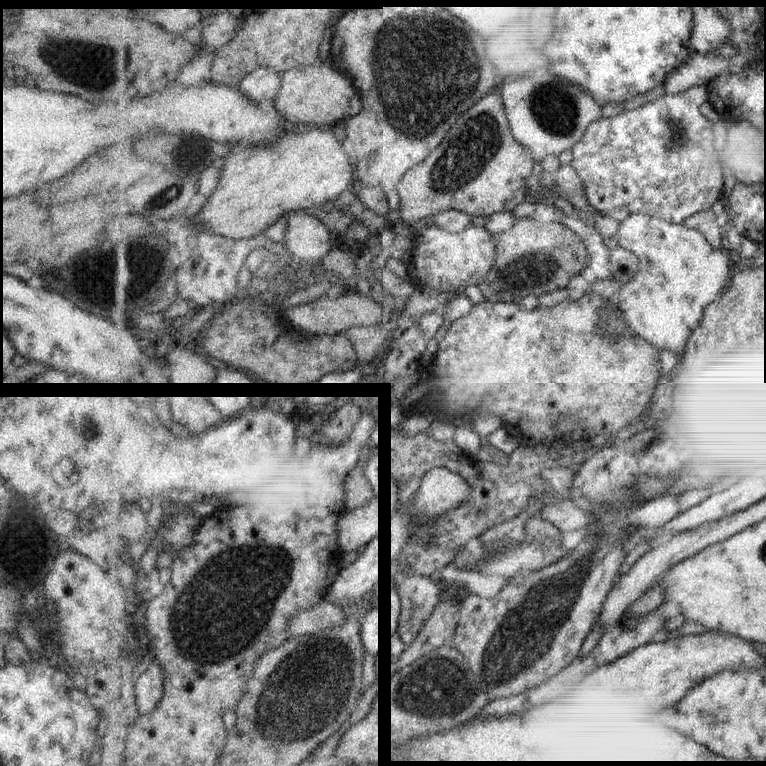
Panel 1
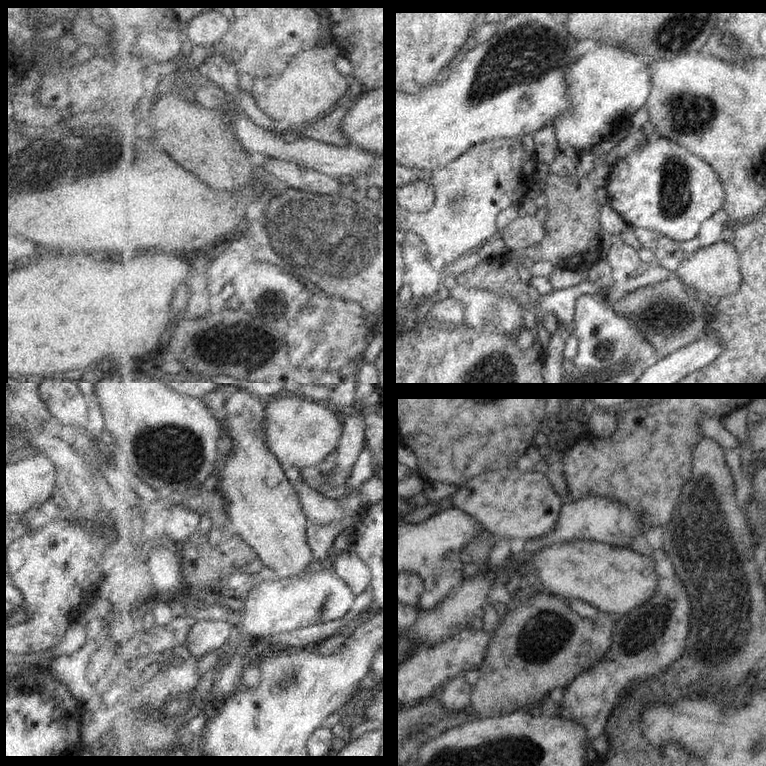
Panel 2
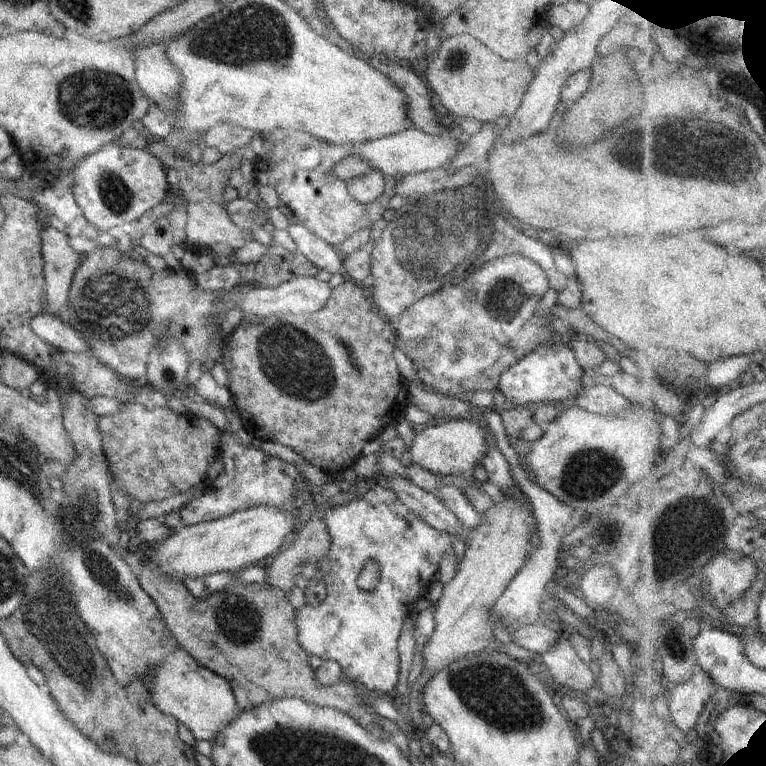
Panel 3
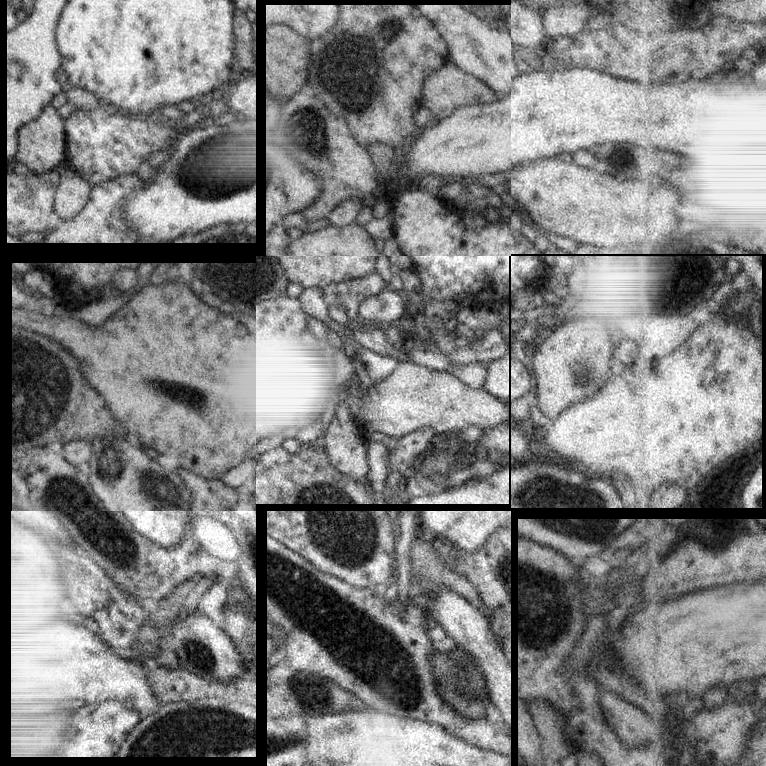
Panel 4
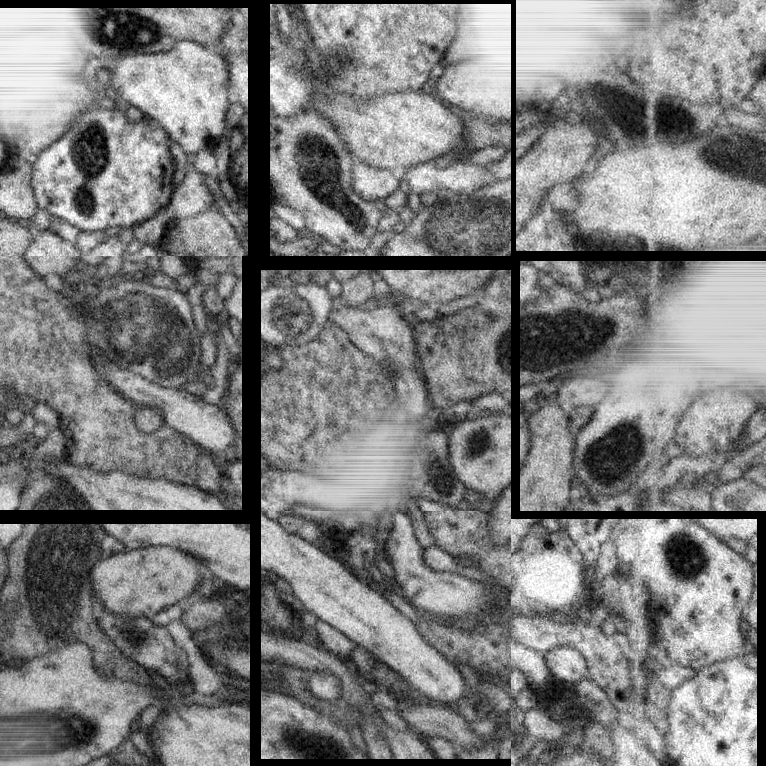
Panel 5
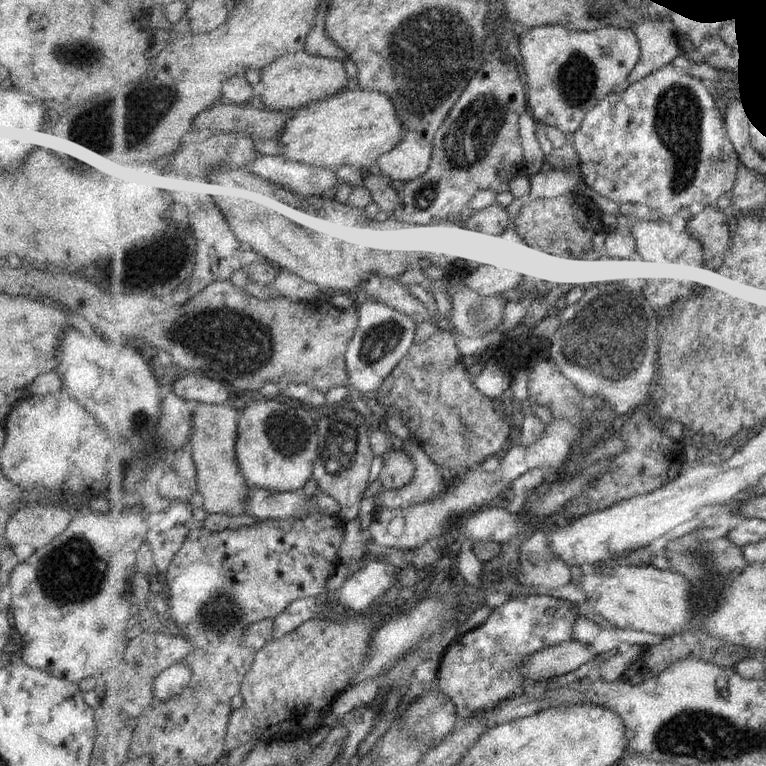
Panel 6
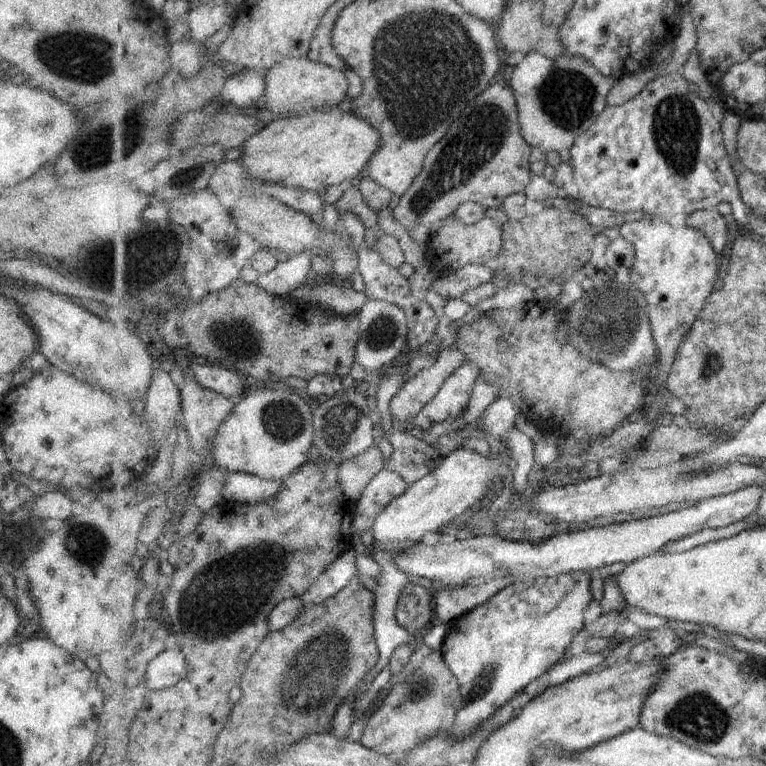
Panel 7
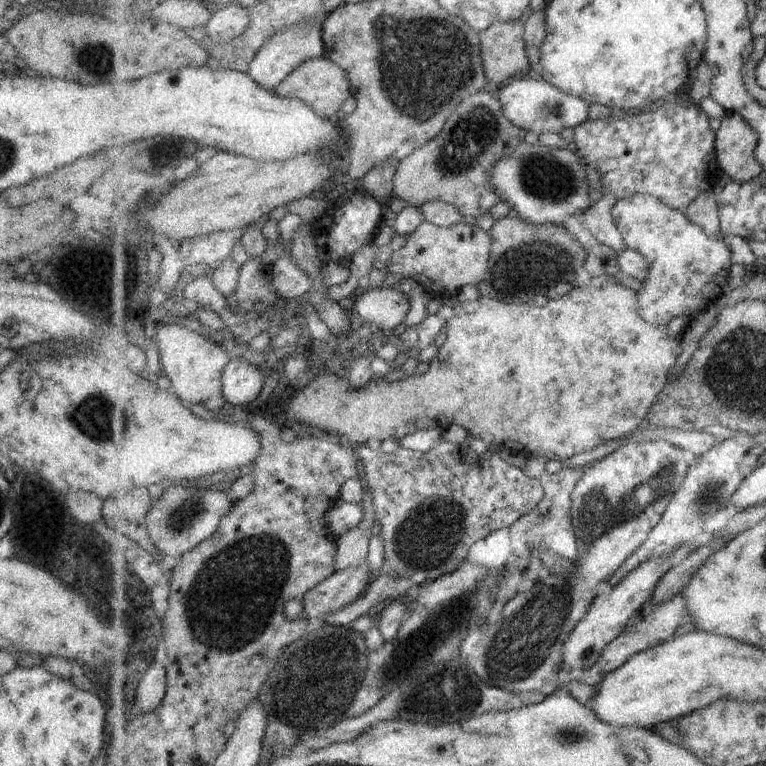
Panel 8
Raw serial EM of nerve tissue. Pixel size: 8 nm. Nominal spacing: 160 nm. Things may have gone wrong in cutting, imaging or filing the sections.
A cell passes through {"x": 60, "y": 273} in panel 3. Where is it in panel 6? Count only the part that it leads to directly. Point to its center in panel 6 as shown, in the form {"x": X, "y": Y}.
{"x": 712, "y": 228}

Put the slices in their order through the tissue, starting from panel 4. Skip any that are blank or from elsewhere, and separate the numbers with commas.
4, 8, 1, 7, 6, 5, 2, 3

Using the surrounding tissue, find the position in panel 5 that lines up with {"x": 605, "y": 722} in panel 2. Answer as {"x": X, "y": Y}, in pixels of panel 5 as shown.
{"x": 168, "y": 719}

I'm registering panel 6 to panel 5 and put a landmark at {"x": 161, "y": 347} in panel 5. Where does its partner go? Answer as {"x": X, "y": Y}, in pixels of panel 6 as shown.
{"x": 587, "y": 362}

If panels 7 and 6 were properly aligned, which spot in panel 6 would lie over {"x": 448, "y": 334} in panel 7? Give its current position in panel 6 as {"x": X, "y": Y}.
{"x": 445, "y": 347}

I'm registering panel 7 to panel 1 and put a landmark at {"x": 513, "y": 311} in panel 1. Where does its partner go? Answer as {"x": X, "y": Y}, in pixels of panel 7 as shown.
{"x": 515, "y": 304}

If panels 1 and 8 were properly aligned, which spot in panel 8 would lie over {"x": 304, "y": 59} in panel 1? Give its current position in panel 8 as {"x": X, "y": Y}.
{"x": 302, "y": 51}

